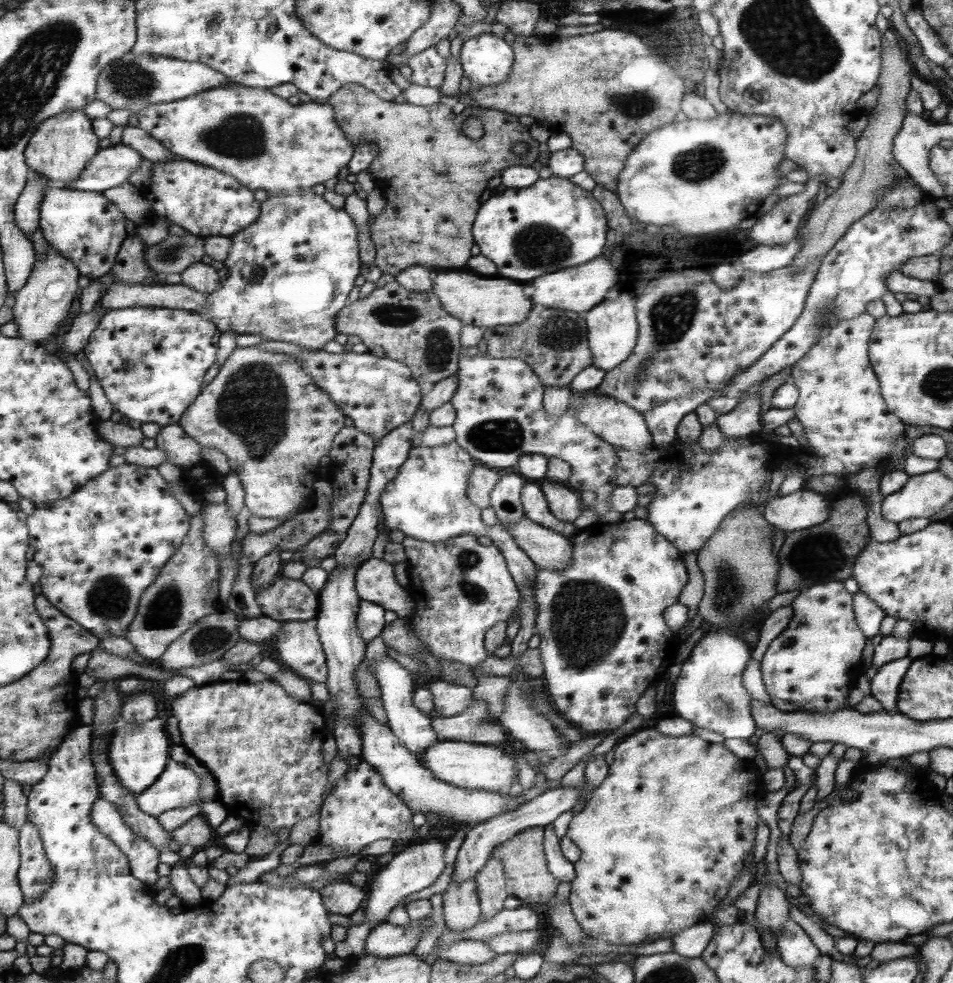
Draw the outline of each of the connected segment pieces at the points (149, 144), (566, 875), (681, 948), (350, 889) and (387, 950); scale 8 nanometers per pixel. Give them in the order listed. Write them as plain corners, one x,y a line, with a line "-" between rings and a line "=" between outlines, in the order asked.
128,123
123,125
123,135
121,142
136,150
142,158
149,162
171,162
181,159
173,151
165,148
158,140
151,138
144,130
138,126
131,127
=
548,824
544,827
543,832
543,853
545,854
545,860
549,871
555,878
558,878
559,884
567,882
571,884
575,879
573,863
565,860
562,855
560,846
558,845
559,839
553,833
552,824
=
709,920
688,926
679,934
671,937
673,942
672,951
685,958
700,957
705,946
709,944
713,932
713,924
=
332,881
324,885
318,892
322,896
323,905
331,914
349,916
365,900
366,889
352,886
348,881
=
431,914
426,920
410,921
406,927
395,926
387,922
375,925
365,937
363,954
367,953
379,958
412,954
420,938
420,932
430,924

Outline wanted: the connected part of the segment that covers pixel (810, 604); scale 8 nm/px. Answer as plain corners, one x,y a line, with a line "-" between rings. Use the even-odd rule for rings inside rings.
841,582
814,584
798,591
790,607
790,621
760,658
766,693
799,706
795,711
804,713
818,715
843,710
845,694
859,678
855,668
865,644
854,617
851,594
845,592

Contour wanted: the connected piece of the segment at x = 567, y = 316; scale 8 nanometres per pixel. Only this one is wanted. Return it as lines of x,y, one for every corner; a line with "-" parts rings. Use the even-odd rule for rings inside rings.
536,305
530,316
517,325
499,325
483,329
483,340
487,345
485,354
491,358
519,359
531,367
538,376
543,388
550,386
567,386
575,374
592,364
589,348
588,328
583,315
569,310
547,309

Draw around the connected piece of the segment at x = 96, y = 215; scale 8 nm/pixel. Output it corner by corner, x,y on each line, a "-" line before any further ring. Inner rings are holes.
54,183
47,185
44,190
40,208
40,229
44,237
50,246
54,246
63,255
70,258
82,275
90,280
111,272
119,251
122,249
123,241
129,234
130,226
130,219
103,193
62,188

